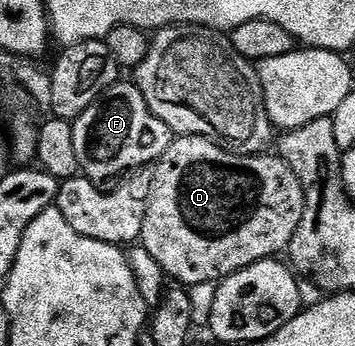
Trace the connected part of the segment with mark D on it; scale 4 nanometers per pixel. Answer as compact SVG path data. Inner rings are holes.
M179 136L171 141L167 151L159 158L158 162L154 163L151 194L147 198L147 211L143 221L141 244L149 252L149 256L153 256L153 260L157 260L157 264L161 264L164 275L168 279L175 278L171 280L187 288L197 284L205 284L206 282L218 283L231 274L241 272L258 262L264 262L266 258L279 256L282 250L284 253L290 247L293 232L297 232L297 224L301 224L304 204L305 196L303 195L301 180L297 180L293 168L289 168L289 164L285 164L285 160L274 153L232 154L230 150L223 149L218 142L212 142L210 138Z

